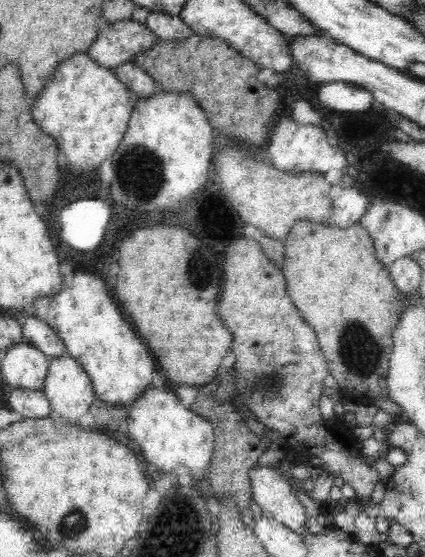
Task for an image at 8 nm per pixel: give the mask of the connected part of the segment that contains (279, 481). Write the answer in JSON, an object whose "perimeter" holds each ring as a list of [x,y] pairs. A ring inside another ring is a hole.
{"perimeter":[[[270,467],[252,468],[249,473],[251,499],[263,514],[280,521],[289,530],[303,533],[307,522],[306,511],[292,493],[289,478]]]}

